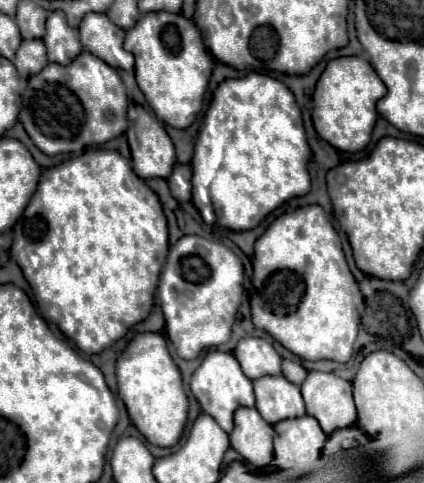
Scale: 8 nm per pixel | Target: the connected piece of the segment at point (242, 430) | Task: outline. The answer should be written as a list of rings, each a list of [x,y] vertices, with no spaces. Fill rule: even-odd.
[[[253,407],[235,411],[235,429],[229,435],[231,447],[255,467],[265,467],[273,459],[273,427],[265,423]]]

